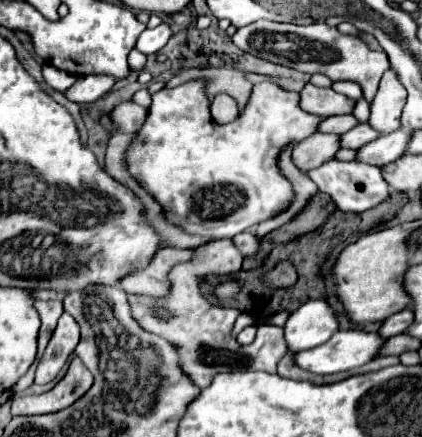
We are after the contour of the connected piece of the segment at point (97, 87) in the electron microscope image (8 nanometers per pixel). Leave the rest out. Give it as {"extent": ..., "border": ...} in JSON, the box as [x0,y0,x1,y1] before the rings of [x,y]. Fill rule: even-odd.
{"extent":[65,74,115,104],"border":[[[105,74],[103,76],[79,76],[77,82],[65,92],[65,96],[77,104],[95,102],[97,98],[107,94],[113,84],[115,84],[115,78],[105,76]]]}

